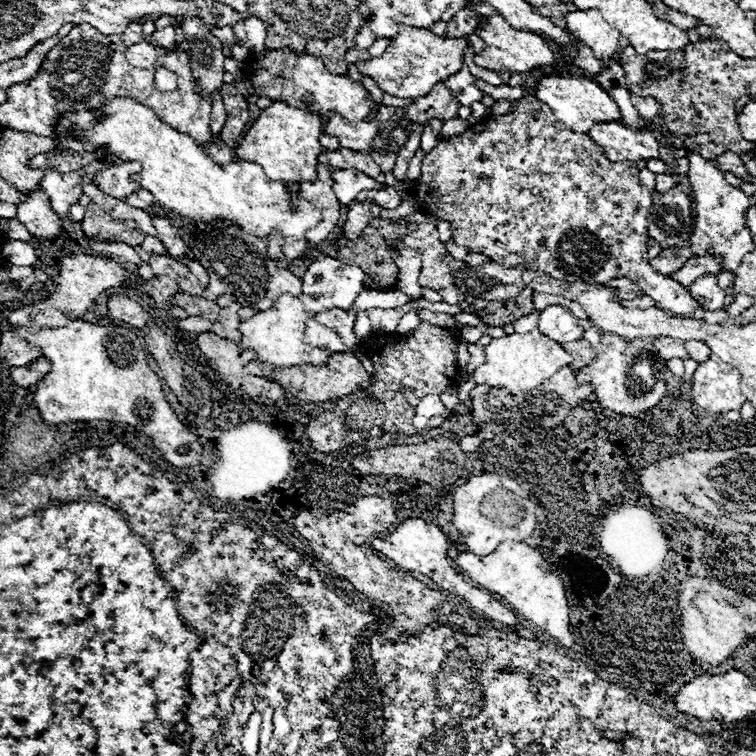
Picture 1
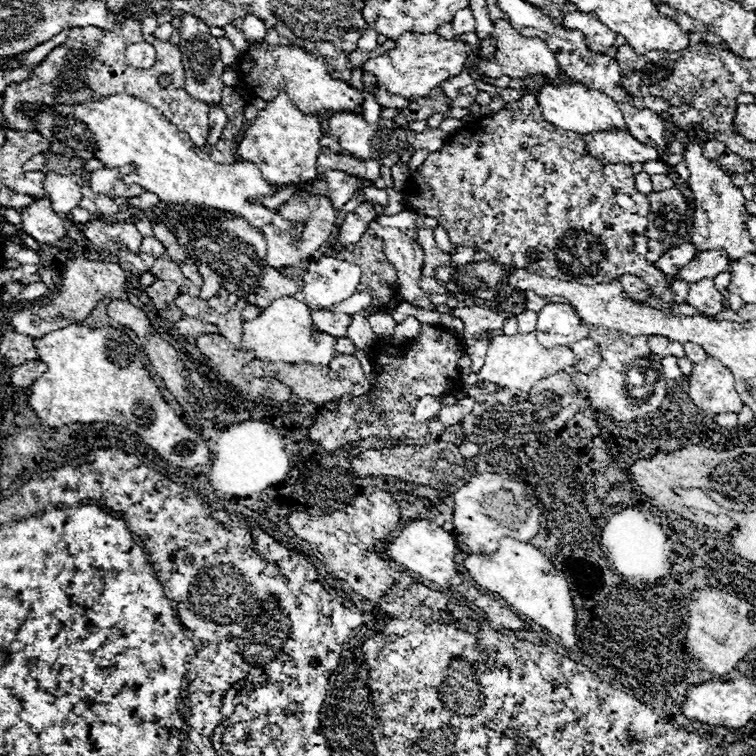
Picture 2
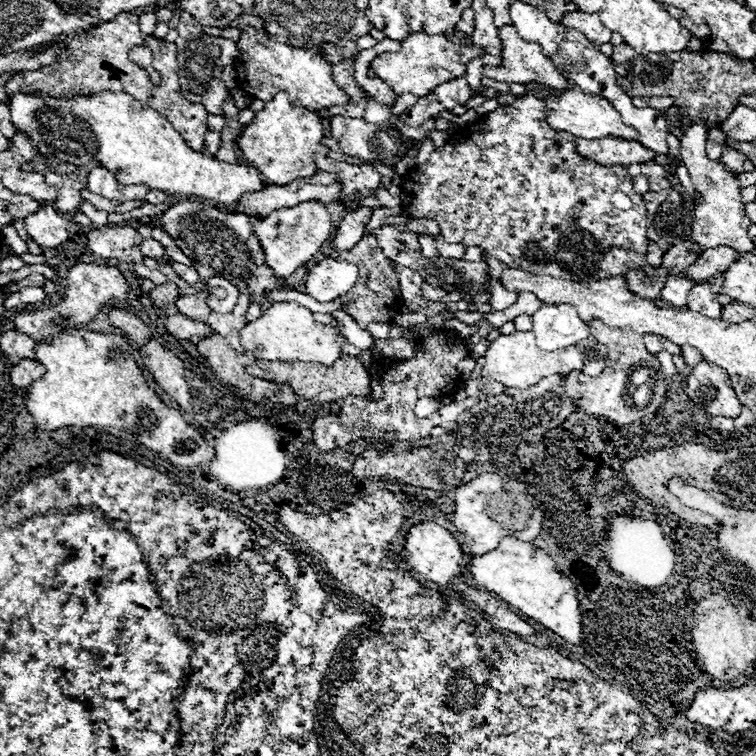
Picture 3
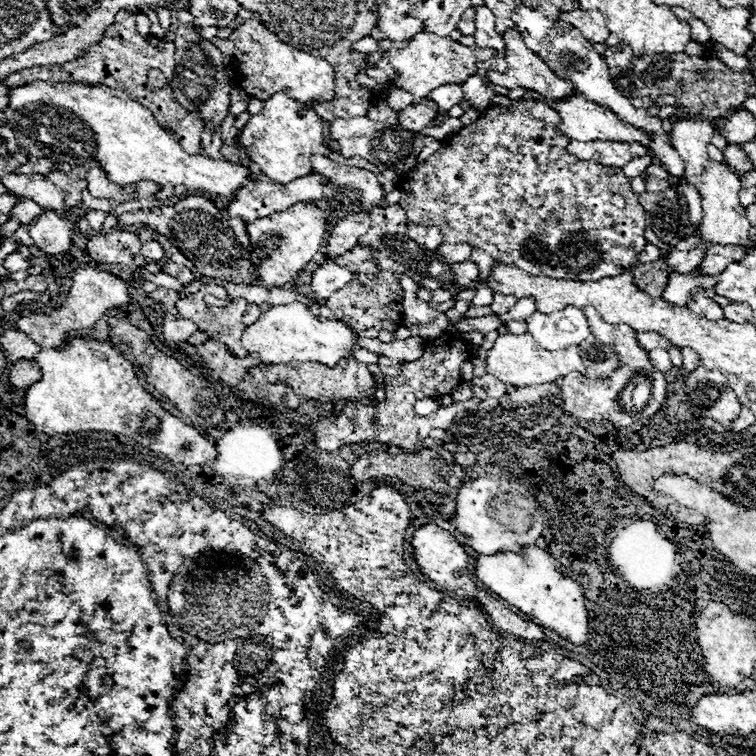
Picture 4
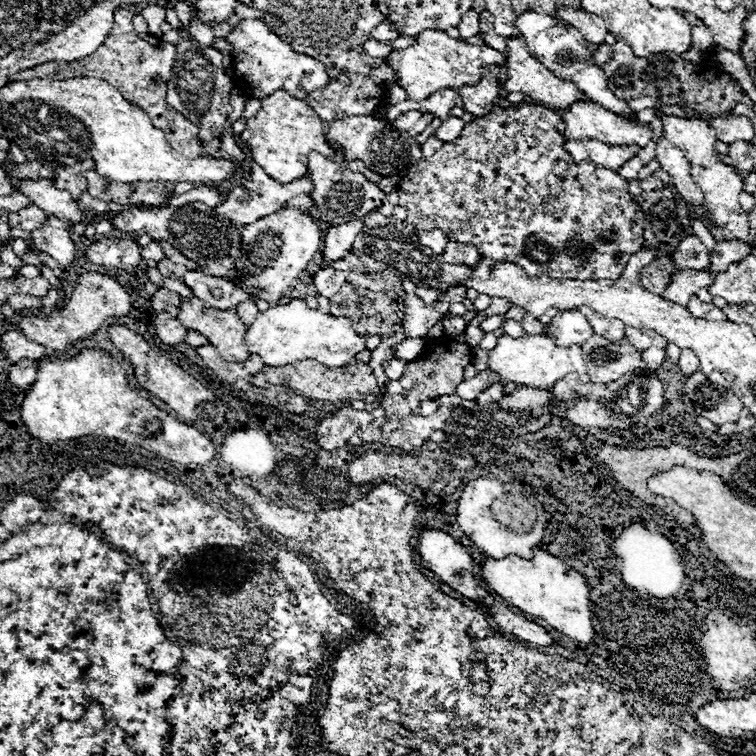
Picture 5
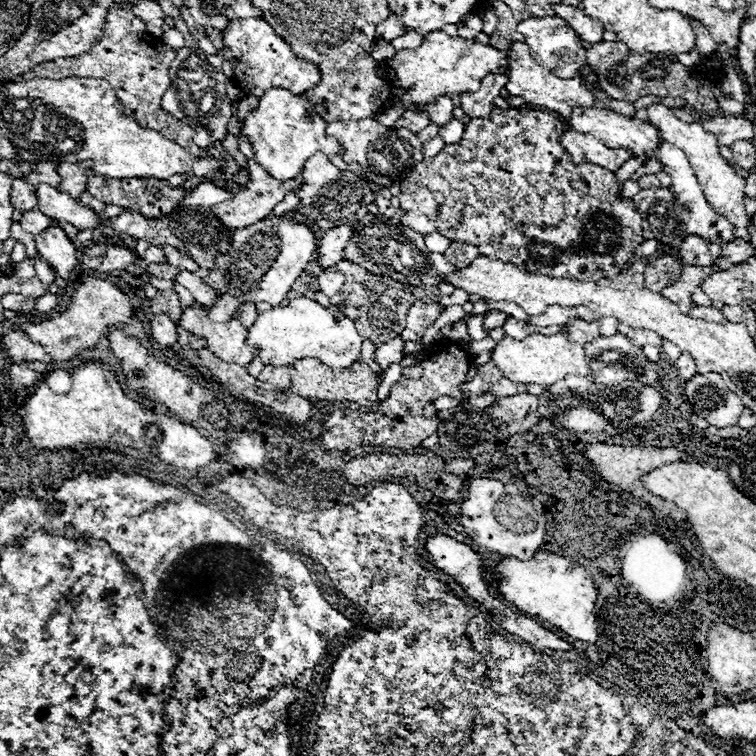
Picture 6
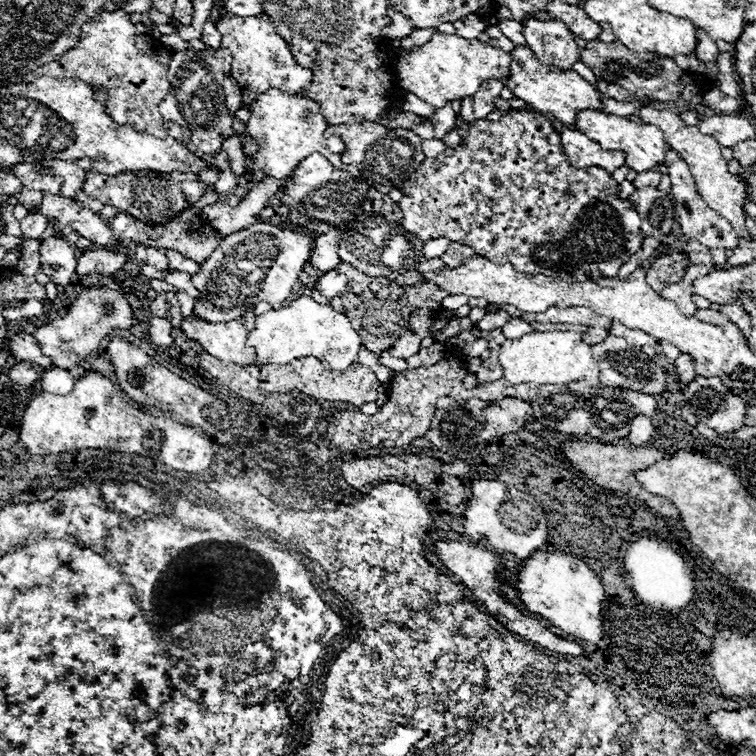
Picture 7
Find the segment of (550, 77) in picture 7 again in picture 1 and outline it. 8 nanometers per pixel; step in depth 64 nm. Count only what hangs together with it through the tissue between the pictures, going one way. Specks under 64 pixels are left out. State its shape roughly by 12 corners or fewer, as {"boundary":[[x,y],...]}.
{"boundary":[[498,14],[474,34],[474,56],[492,72],[522,74],[552,66],[552,50],[538,34],[516,30]]}

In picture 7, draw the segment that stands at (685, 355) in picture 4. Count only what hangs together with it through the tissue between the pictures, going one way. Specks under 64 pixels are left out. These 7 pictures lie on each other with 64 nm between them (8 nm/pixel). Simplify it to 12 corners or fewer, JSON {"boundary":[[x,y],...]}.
{"boundary":[[680,354],[674,366],[682,382],[696,378],[692,356]]}

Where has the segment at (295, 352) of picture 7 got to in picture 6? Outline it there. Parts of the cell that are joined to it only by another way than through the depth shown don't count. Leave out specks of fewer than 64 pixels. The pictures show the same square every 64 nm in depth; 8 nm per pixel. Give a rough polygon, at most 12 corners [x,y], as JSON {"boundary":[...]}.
{"boundary":[[306,296],[258,314],[246,342],[268,366],[348,368],[350,318]]}

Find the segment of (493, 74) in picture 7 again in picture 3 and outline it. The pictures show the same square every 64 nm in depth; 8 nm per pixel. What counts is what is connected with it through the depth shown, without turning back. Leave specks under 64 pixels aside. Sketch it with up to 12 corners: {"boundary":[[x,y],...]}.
{"boundary":[[408,34],[370,62],[396,94],[422,98],[482,54],[438,34]]}

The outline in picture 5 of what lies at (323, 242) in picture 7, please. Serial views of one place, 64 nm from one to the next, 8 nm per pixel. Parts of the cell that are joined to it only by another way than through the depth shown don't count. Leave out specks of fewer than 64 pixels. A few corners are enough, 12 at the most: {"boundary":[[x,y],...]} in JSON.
{"boundary":[[364,218],[328,228],[324,262],[350,252],[354,238],[364,230]]}

